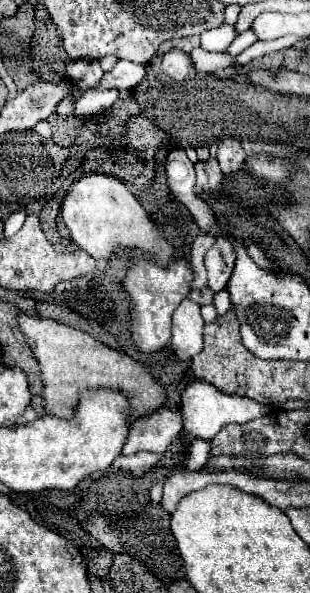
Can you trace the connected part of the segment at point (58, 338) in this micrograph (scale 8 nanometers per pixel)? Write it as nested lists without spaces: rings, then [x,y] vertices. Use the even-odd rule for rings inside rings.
[[[19,312],[17,322],[19,330],[23,330],[27,346],[35,354],[35,360],[39,362],[41,368],[41,382],[43,382],[41,398],[47,414],[59,418],[71,418],[79,392],[85,388],[99,388],[99,386],[123,390],[123,394],[127,394],[131,400],[133,420],[137,420],[141,414],[149,414],[163,406],[165,400],[163,388],[153,380],[149,370],[143,364],[135,362],[131,356],[105,346],[87,332],[69,328],[49,318],[33,318]]]

